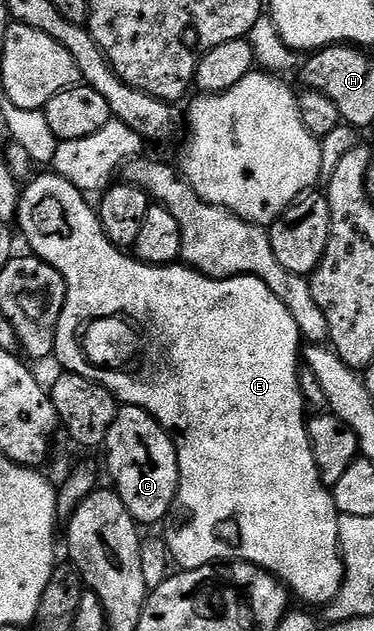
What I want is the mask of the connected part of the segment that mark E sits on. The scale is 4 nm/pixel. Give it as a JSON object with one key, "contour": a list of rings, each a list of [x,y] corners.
{"contour":[[[48,174],[49,176],[34,175],[28,181],[29,185],[21,188],[21,201],[17,203],[16,223],[21,224],[21,232],[25,235],[25,240],[29,243],[28,251],[32,255],[37,256],[41,260],[47,261],[55,270],[59,270],[59,274],[65,280],[65,305],[61,311],[59,318],[59,326],[57,327],[57,337],[55,338],[55,360],[62,364],[65,372],[74,372],[83,378],[87,378],[91,382],[95,382],[99,386],[106,388],[117,401],[122,405],[130,408],[142,408],[147,414],[151,414],[151,418],[155,418],[155,422],[159,422],[159,426],[163,426],[163,430],[173,440],[173,445],[177,451],[177,461],[179,462],[179,486],[177,487],[177,499],[173,505],[171,513],[171,521],[173,525],[169,528],[169,536],[167,535],[167,543],[169,545],[169,554],[172,563],[178,569],[202,568],[205,564],[215,564],[218,562],[240,562],[243,564],[253,564],[257,568],[262,568],[265,572],[270,572],[272,576],[277,577],[294,597],[297,596],[305,604],[318,604],[324,606],[331,603],[339,594],[339,590],[343,586],[343,578],[345,577],[345,564],[341,561],[341,543],[339,542],[339,522],[337,507],[333,501],[333,493],[324,482],[319,478],[319,470],[315,466],[315,454],[311,450],[311,442],[309,441],[309,425],[307,423],[307,413],[305,403],[303,402],[303,394],[301,393],[301,383],[299,382],[299,365],[303,360],[303,337],[299,326],[295,326],[295,318],[291,318],[291,310],[287,310],[287,306],[283,306],[283,302],[279,302],[279,298],[275,298],[275,294],[271,294],[271,290],[254,276],[232,276],[226,280],[215,280],[211,276],[205,276],[201,272],[186,266],[184,263],[175,264],[145,264],[143,261],[134,258],[128,251],[116,248],[107,238],[107,234],[101,225],[101,219],[98,218],[94,205],[88,204],[86,193],[78,189],[67,178],[63,178],[56,174]]]}

